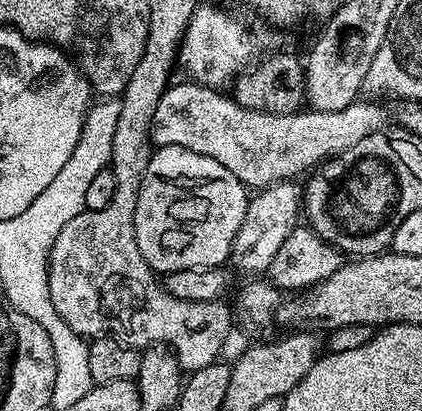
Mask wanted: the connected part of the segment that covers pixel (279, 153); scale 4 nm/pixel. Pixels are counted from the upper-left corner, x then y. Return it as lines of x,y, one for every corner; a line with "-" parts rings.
185,80
183,84
174,83
165,90
163,96
160,97
159,105
155,108
155,114
177,114
177,147
190,148
193,152
199,152
200,155
209,156
217,160
229,172
232,172
239,178
239,180
246,185
246,187
261,190
268,187
275,182
288,181
292,178
304,175
307,170
301,166
301,115
298,112
294,114
273,114
263,113
262,110
249,109
239,105
232,97
221,95
218,89
214,87
201,86
191,80

